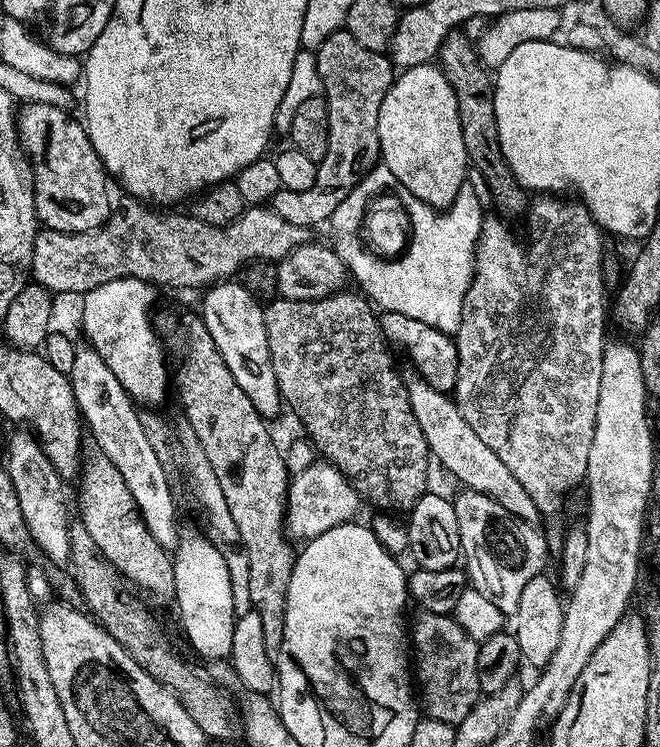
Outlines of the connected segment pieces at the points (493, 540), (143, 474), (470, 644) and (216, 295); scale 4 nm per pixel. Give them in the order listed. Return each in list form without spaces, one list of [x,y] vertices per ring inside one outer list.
[[[464,490],[461,493],[460,497],[453,499],[453,504],[459,528],[461,555],[464,562],[466,558],[465,569],[471,587],[485,595],[498,610],[502,610],[504,615],[513,616],[517,612],[520,594],[528,584],[528,580],[534,579],[545,571],[544,566],[550,559],[547,537],[542,532],[540,534],[537,527],[526,524],[517,516],[511,516],[502,505],[497,504],[494,498],[471,490]]]
[[[90,346],[77,347],[74,370],[66,375],[72,384],[83,423],[92,430],[92,436],[100,446],[99,451],[118,466],[118,474],[122,474],[130,494],[134,494],[134,502],[146,522],[146,530],[154,534],[158,546],[175,549],[182,535],[180,524],[176,521],[176,496],[168,485],[168,472],[160,461],[161,453],[146,434],[140,421],[141,413],[136,412],[137,401],[128,395],[122,382],[114,378],[114,370],[102,362],[102,354]]]
[[[421,611],[420,617],[410,624],[410,648],[414,653],[414,680],[418,685],[418,700],[422,705],[425,717],[437,719],[438,722],[446,722],[452,725],[460,725],[470,710],[482,697],[478,678],[478,654],[480,644],[462,630],[455,615],[434,614],[433,612]]]
[[[239,282],[213,284],[203,296],[202,319],[210,338],[214,338],[214,346],[218,346],[218,354],[222,354],[222,362],[226,362],[230,374],[234,374],[234,382],[242,386],[242,394],[254,402],[254,410],[258,410],[265,420],[275,421],[275,416],[282,409],[282,397],[278,390],[278,378],[274,378],[274,366],[270,362],[265,305],[250,295]]]

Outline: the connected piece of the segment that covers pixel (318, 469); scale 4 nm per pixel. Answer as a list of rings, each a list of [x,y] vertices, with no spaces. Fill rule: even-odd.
[[[314,462],[301,472],[295,473],[288,481],[288,511],[284,514],[284,527],[287,535],[293,541],[307,542],[318,534],[326,534],[326,530],[337,528],[339,524],[347,524],[352,516],[362,507],[362,501],[356,491],[352,489],[352,483],[343,473],[329,462]]]

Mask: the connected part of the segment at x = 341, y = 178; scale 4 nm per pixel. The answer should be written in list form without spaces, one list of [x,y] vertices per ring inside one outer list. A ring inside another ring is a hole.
[[[346,30],[330,34],[330,38],[315,49],[314,55],[330,118],[326,158],[318,161],[314,186],[310,186],[310,190],[282,190],[270,201],[278,218],[305,230],[311,230],[323,220],[324,223],[331,221],[334,210],[342,206],[342,198],[357,191],[364,175],[377,167],[380,160],[378,110],[382,110],[382,98],[386,98],[394,79],[391,59],[385,53],[366,50],[366,46],[361,46]]]

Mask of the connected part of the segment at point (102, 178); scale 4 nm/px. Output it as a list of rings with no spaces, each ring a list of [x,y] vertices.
[[[25,103],[19,109],[18,119],[16,121],[16,130],[20,147],[24,149],[24,155],[28,157],[32,165],[32,189],[34,190],[34,202],[36,203],[36,218],[44,228],[53,228],[59,232],[92,232],[96,228],[102,227],[108,221],[108,213],[110,211],[110,200],[108,204],[108,183],[110,177],[105,169],[104,163],[98,158],[98,154],[94,150],[94,146],[88,137],[88,129],[84,127],[79,119],[72,117],[71,111],[59,108],[54,105]]]

